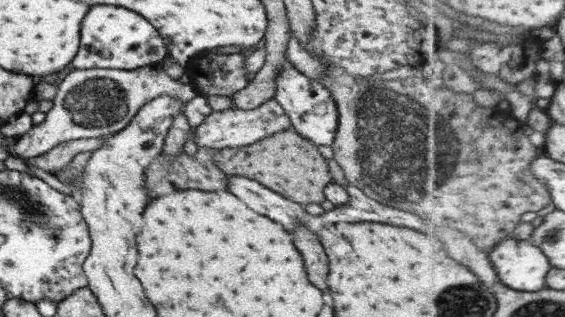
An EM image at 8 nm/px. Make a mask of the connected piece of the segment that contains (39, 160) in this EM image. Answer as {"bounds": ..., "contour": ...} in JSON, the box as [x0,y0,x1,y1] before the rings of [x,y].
{"bounds":[27,137,109,173],"contour":[[[109,137],[102,138],[90,138],[90,139],[75,139],[71,142],[60,144],[59,146],[53,147],[50,151],[43,153],[35,158],[27,158],[27,162],[30,165],[35,165],[44,171],[55,173],[63,167],[67,167],[73,159],[74,155],[78,153],[84,153],[84,151],[93,152],[98,149]]]}

